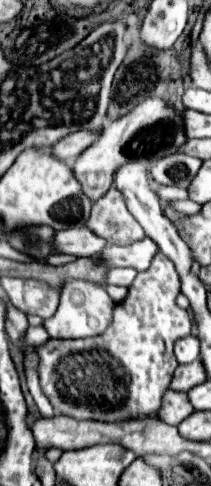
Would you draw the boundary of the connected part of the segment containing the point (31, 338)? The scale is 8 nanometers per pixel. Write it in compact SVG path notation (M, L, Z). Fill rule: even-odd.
M28 326L26 336L24 336L26 346L40 346L46 340L50 340L50 336L48 336L48 332L44 332L42 326Z

